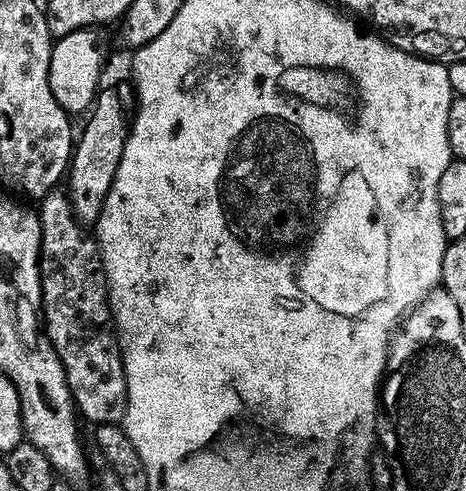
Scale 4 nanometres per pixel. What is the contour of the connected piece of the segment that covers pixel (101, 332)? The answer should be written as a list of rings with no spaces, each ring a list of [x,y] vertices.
[[[63,190],[49,193],[39,204],[42,225],[42,327],[52,342],[65,369],[75,408],[96,427],[115,427],[123,424],[128,408],[128,386],[124,372],[124,358],[120,355],[120,337],[116,334],[116,321],[112,318],[112,302],[108,296],[108,278],[100,259],[100,244],[87,235],[85,224],[76,220],[72,200]]]

